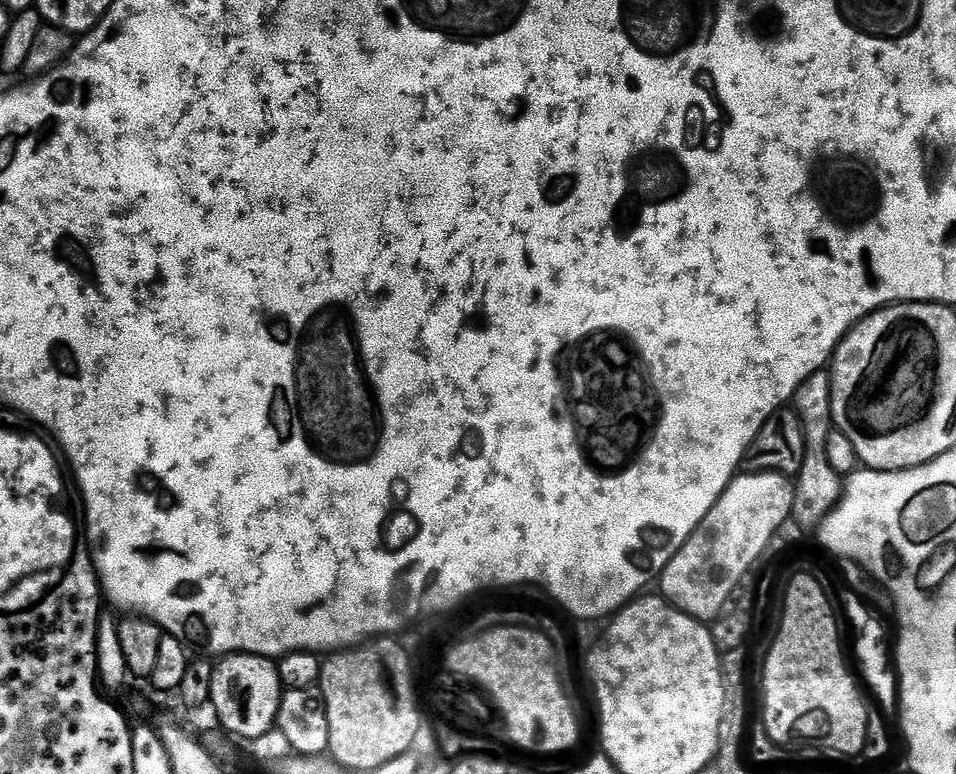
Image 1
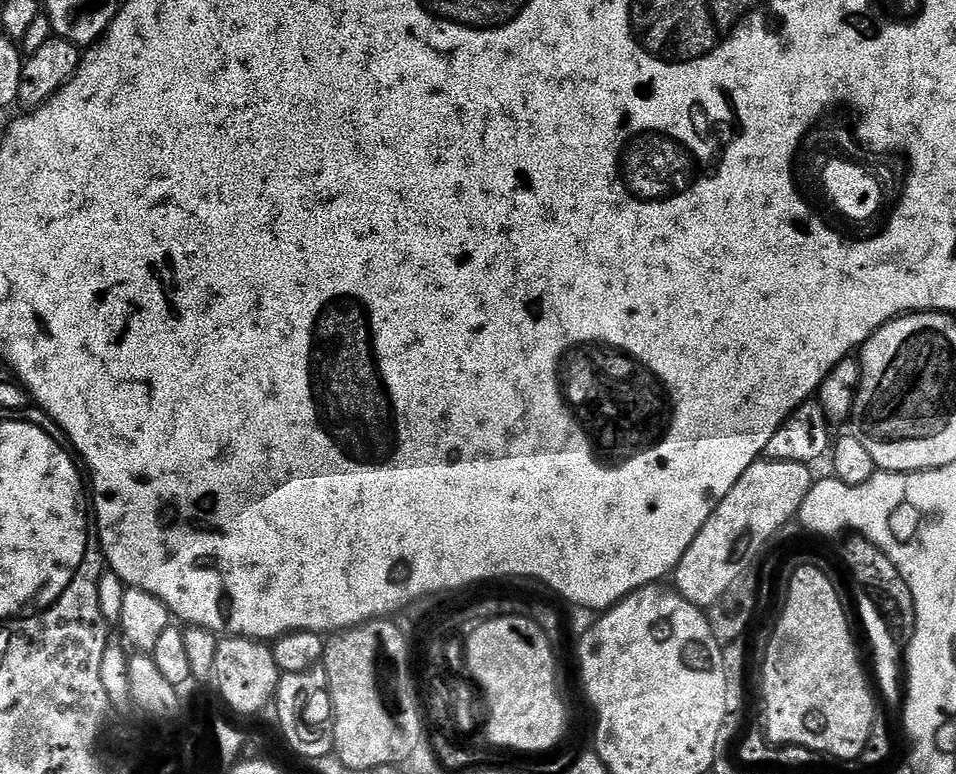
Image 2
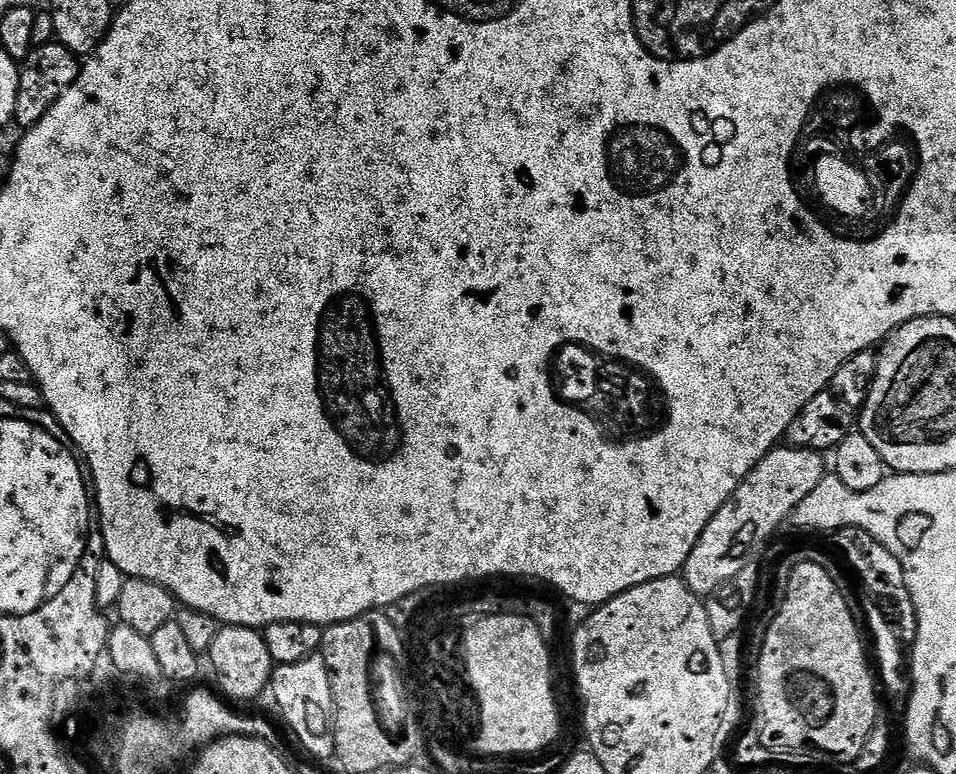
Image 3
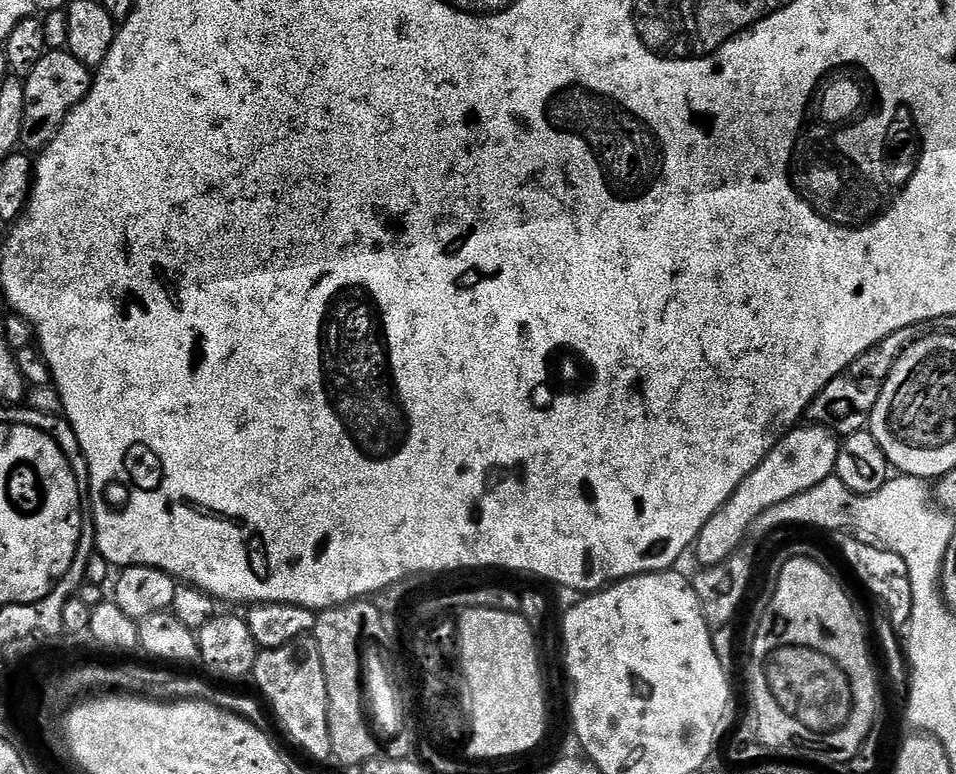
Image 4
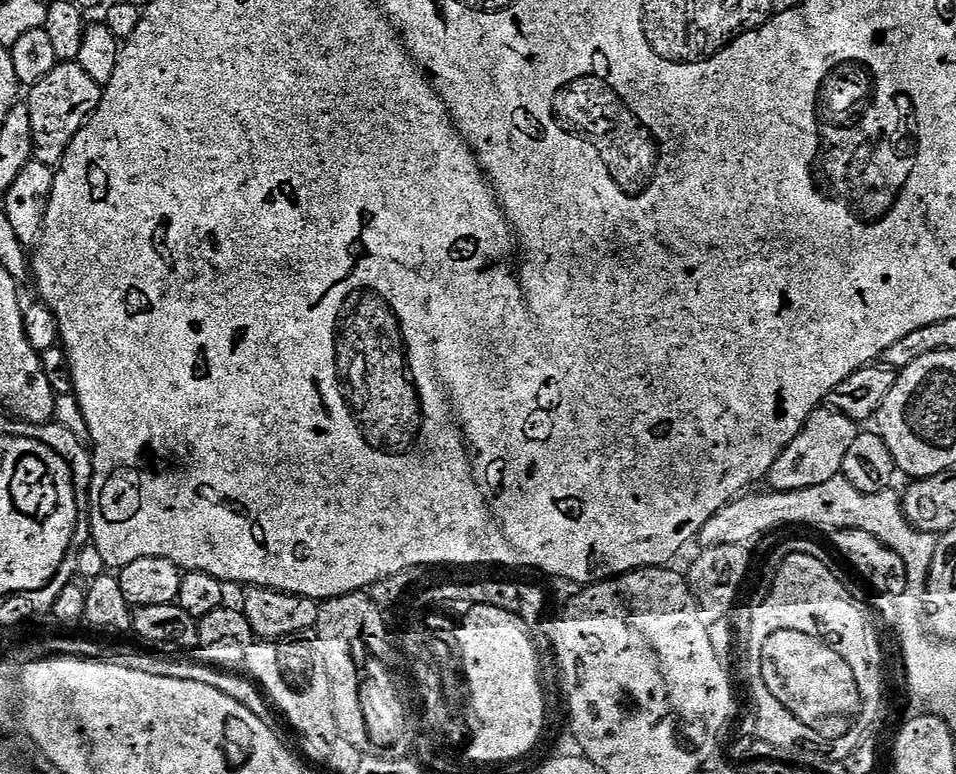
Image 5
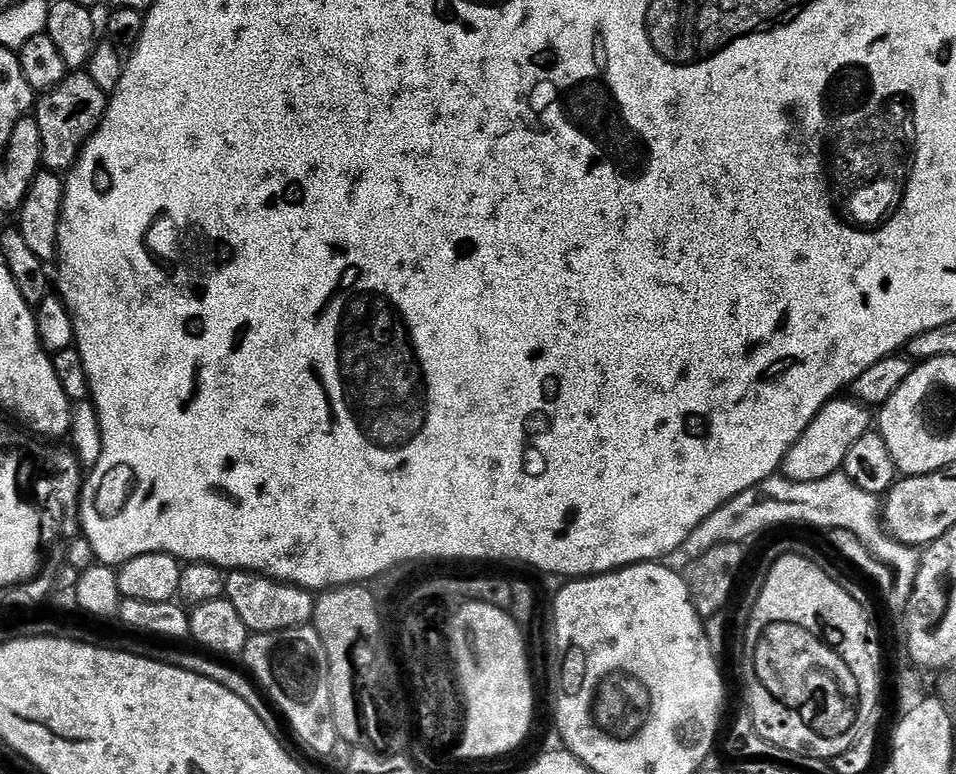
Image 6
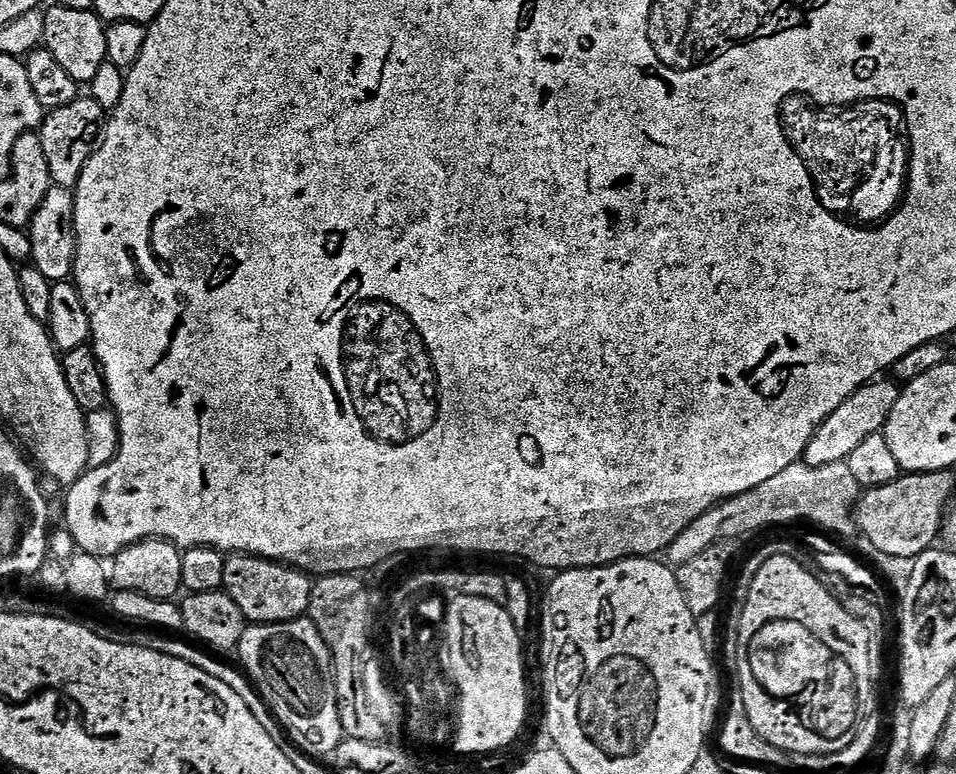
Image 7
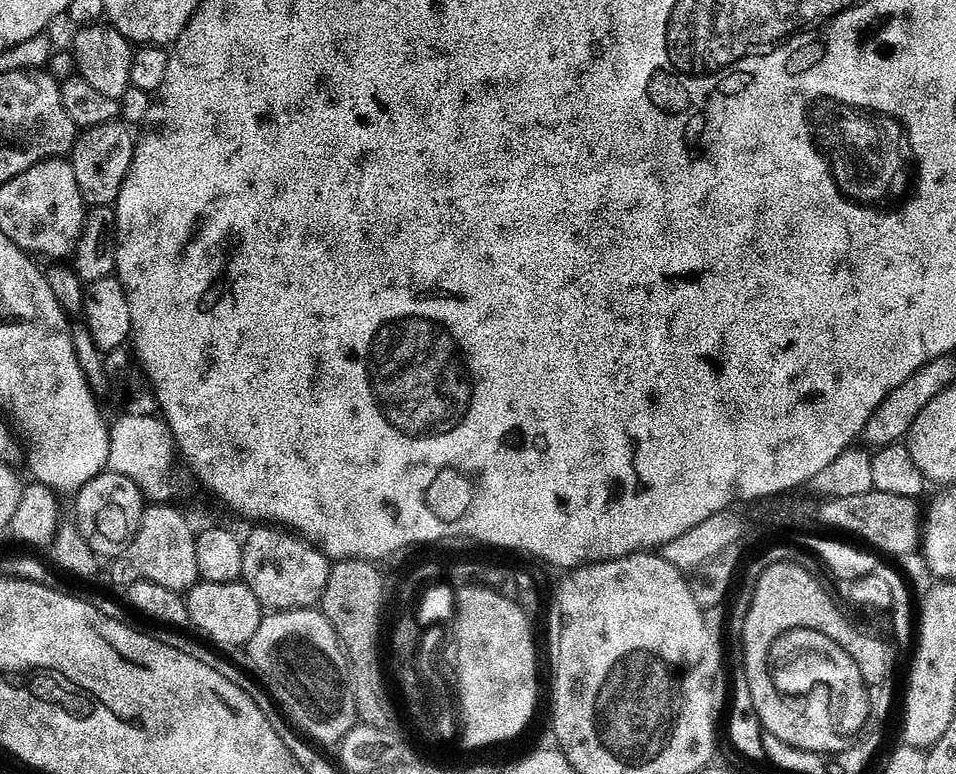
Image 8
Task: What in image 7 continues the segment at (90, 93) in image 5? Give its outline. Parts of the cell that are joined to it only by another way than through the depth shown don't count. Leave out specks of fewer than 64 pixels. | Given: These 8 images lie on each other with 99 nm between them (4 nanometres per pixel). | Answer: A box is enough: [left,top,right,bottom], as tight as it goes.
[38,94,106,189]

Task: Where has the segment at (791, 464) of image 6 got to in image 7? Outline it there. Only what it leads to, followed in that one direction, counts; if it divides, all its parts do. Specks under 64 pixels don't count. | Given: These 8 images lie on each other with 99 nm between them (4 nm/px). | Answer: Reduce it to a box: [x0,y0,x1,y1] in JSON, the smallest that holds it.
[802,382,898,468]

